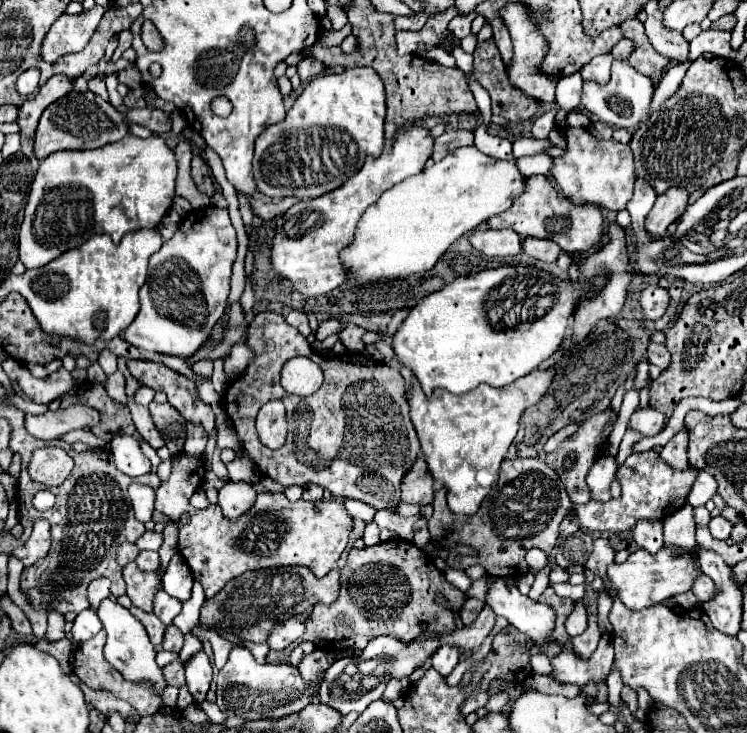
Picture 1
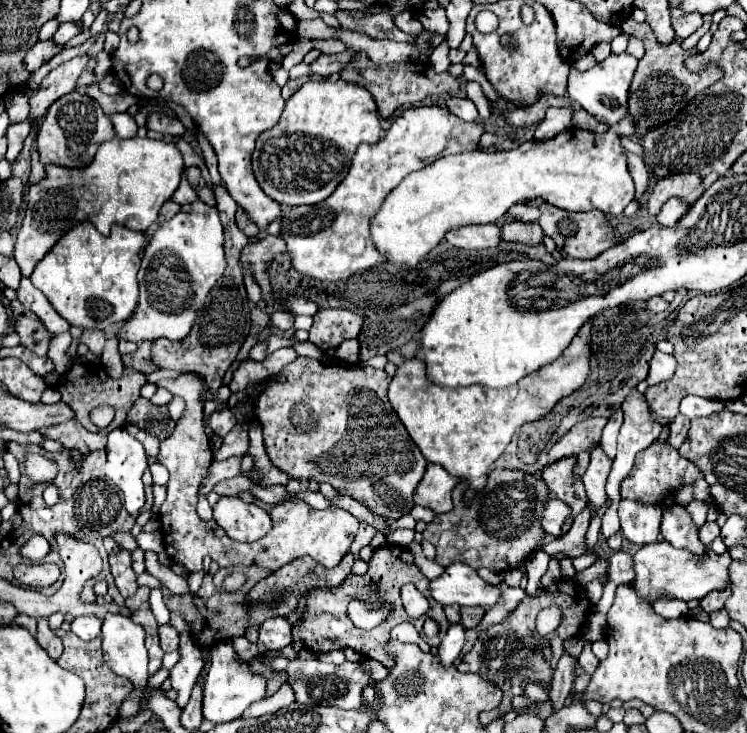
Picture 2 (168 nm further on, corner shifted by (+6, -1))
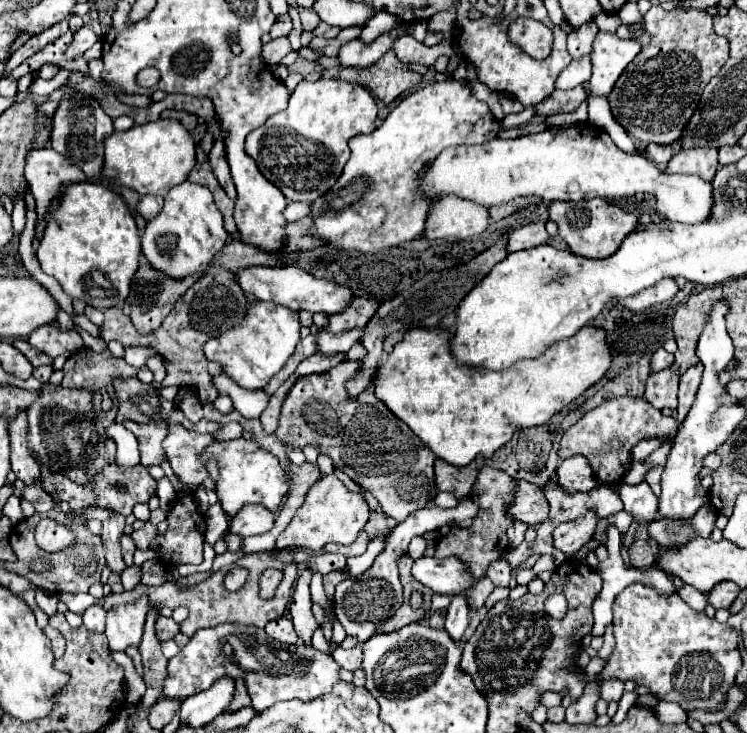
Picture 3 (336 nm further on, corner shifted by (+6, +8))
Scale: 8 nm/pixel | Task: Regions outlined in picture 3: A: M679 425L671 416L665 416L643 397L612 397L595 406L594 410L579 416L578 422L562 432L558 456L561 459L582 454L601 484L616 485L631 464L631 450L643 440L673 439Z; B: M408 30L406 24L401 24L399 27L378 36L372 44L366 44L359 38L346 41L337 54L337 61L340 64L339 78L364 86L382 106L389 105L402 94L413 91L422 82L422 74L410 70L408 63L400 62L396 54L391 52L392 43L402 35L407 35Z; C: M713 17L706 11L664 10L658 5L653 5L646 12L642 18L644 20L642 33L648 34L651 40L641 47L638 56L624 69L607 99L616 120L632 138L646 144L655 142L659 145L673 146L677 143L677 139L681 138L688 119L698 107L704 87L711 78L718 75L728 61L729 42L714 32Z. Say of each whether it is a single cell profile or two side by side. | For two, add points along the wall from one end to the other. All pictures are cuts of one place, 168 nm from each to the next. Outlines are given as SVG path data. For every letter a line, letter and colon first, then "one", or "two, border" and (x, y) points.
A: one
B: two, border (390, 52), (385, 52), (365, 68), (357, 66), (340, 68)
C: one

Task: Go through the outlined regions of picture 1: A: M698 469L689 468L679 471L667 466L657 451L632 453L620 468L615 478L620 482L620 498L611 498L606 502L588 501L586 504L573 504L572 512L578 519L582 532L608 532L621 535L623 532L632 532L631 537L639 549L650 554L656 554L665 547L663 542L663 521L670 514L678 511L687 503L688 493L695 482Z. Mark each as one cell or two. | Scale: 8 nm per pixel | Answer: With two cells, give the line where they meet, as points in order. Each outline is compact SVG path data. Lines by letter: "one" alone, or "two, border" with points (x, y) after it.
A: two, border (662, 521), (659, 518), (642, 518), (633, 526), (631, 531)

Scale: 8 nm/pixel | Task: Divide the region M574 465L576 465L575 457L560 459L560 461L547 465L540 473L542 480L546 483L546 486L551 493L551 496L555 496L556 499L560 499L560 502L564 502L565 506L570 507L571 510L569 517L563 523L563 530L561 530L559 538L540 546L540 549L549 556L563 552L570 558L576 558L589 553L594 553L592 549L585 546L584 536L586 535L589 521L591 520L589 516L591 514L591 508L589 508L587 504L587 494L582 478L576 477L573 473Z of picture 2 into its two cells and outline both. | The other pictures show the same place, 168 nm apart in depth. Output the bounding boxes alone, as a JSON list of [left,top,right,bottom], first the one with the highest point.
[[540,457,588,537],[540,505,594,558]]

